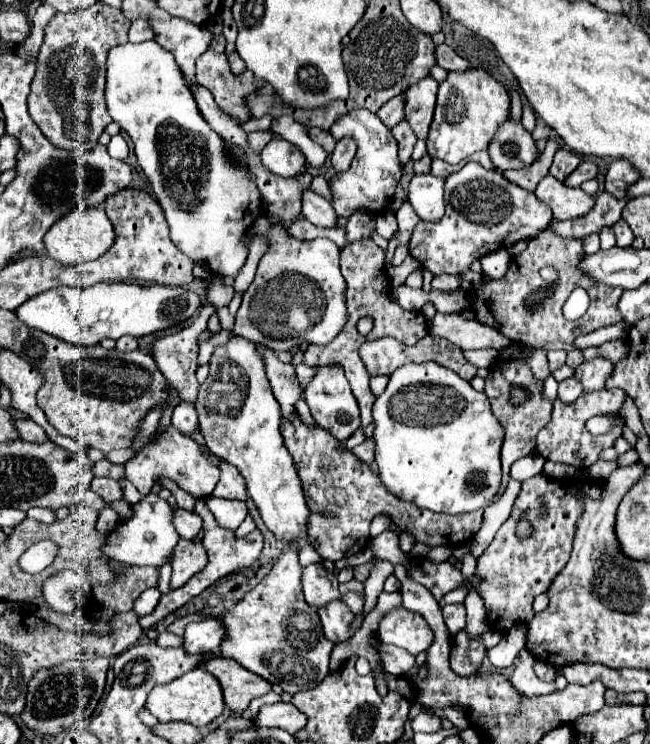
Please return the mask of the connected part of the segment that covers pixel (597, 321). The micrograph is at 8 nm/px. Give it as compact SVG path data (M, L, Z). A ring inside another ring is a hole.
M541 233L535 241L527 245L527 249L521 255L513 257L505 277L481 277L481 285L479 289L475 289L475 295L471 297L471 307L477 315L477 321L493 325L501 335L513 341L529 343L533 347L543 347L551 341L565 341L573 345L573 341L585 333L619 323L621 315L617 311L617 301L623 289L613 289L597 281L589 281L589 277L581 277L581 273L573 273L573 269L569 271L569 263L573 265L573 261L577 261L581 253L583 247L579 239L563 239L555 233ZM537 263L545 263L557 269L557 281L553 285L541 279ZM575 287L583 287L589 293L591 307L587 309L587 315L573 323L563 317L563 305Z

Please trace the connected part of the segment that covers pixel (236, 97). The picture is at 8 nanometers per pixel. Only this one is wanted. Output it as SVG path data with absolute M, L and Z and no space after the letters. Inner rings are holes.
M215 35L213 41L211 41L211 45L209 45L209 49L201 55L201 59L197 59L195 79L197 79L199 85L203 85L205 89L209 89L209 91L213 93L217 105L219 105L225 113L229 113L233 119L237 119L237 121L241 121L241 123L245 123L245 121L251 119L249 113L247 113L247 109L245 109L245 97L247 97L251 91L255 91L255 89L259 89L259 87L265 85L261 79L255 81L255 79L253 79L253 73L249 73L249 71L245 71L241 77L235 77L235 75L231 73L229 63L227 63L227 55L225 55L225 37L223 37L223 35Z

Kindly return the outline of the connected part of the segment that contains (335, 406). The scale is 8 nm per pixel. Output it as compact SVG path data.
M331 365L331 367L325 367L325 369L315 369L313 381L305 389L305 399L307 399L307 405L309 405L311 415L317 421L317 425L331 431L339 441L345 441L355 429L361 427L359 405L357 405L357 401L351 393L349 381L345 379L345 373L339 365Z

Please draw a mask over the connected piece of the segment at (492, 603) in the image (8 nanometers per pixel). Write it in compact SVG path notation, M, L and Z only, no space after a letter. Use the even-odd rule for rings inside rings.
M543 473L521 483L521 493L513 505L511 517L497 531L493 543L477 559L477 569L469 579L469 587L477 589L481 599L485 601L487 619L493 631L507 633L513 625L525 625L533 619L533 599L551 587L557 573L569 561L577 521L585 511L585 499L601 499L603 491L605 485L599 485L595 481L551 479ZM541 505L545 507L545 513L535 515ZM523 507L529 507L529 519L535 527L535 535L527 541L519 541L515 537L515 523L521 517Z

